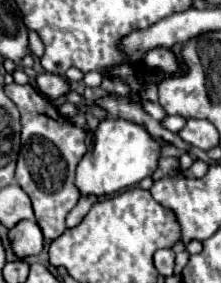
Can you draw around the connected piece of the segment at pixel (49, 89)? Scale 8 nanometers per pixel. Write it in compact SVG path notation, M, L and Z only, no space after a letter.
M43 72L43 74L37 74L37 90L53 102L59 96L67 94L71 88L69 88L67 80L63 80L61 76L53 76L49 72Z

